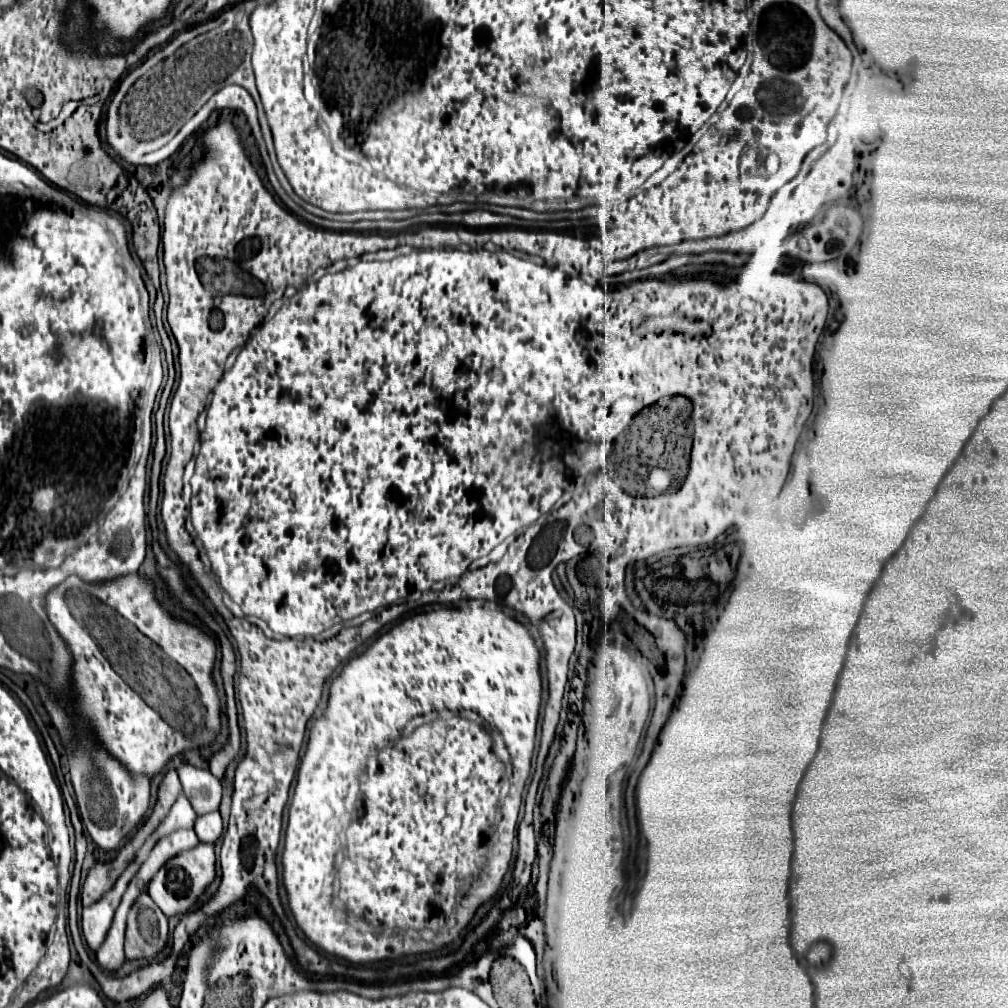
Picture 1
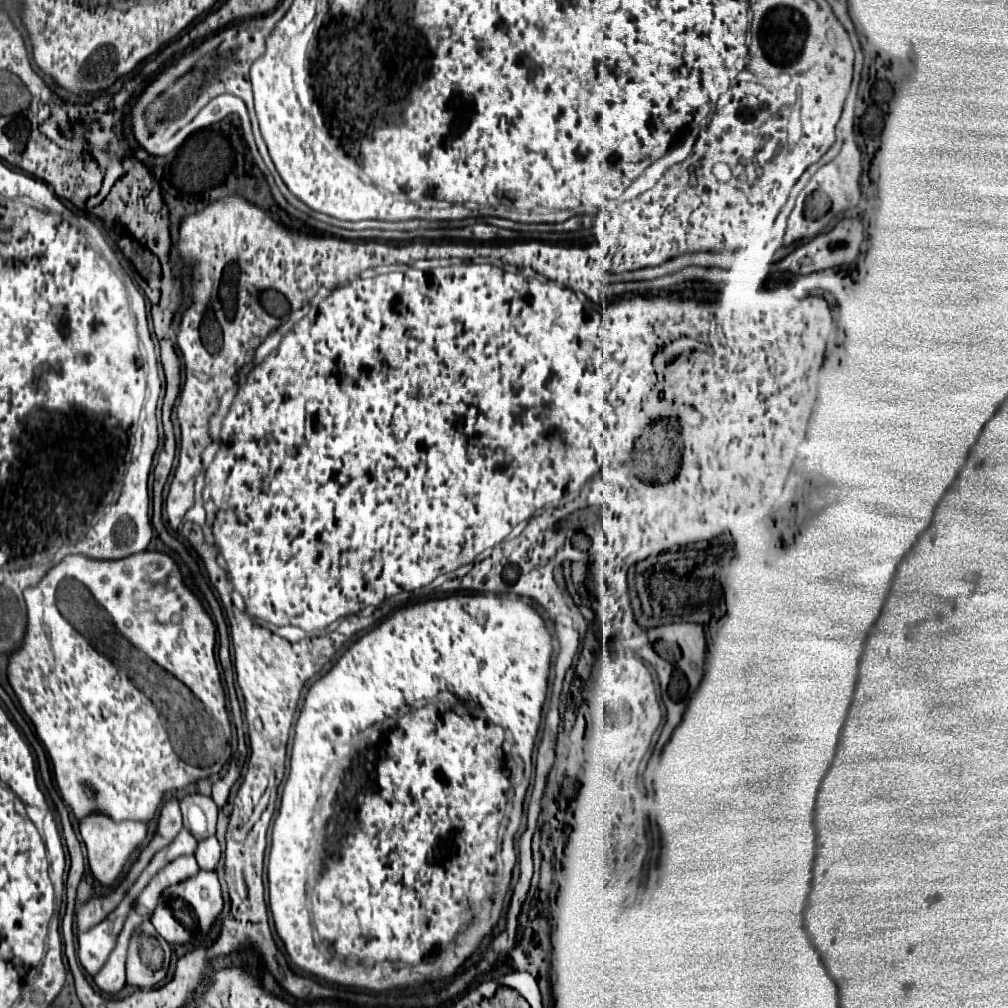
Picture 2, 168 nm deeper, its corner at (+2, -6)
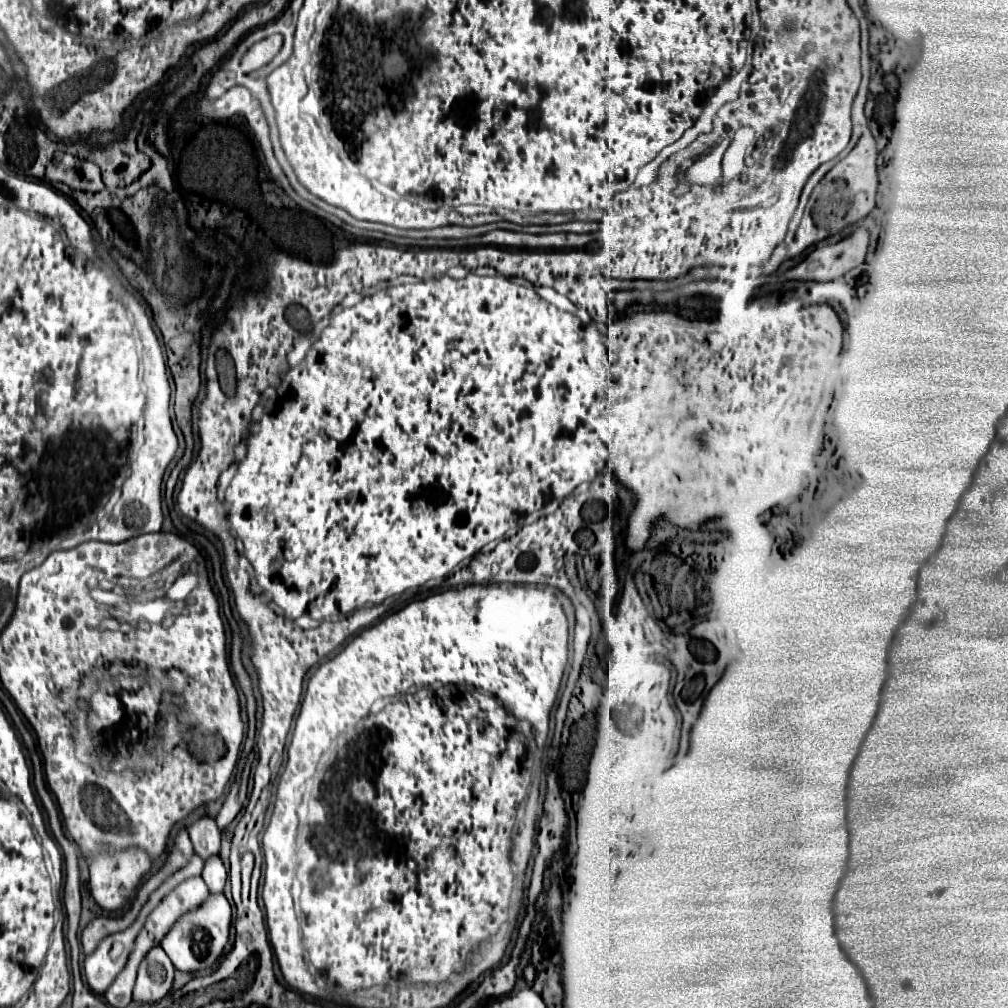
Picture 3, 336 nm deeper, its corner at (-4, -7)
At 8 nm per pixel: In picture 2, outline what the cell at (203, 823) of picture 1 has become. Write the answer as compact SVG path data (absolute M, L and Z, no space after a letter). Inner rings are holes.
M215 836L199 842L195 858L197 858L197 864L201 870L215 870L219 864L219 856L221 856L221 848L219 848L219 842Z

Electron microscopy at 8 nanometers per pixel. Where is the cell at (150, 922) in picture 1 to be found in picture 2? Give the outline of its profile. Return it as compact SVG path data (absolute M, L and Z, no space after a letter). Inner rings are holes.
M145 922L133 936L127 956L127 984L135 988L157 986L169 970L171 946Z

